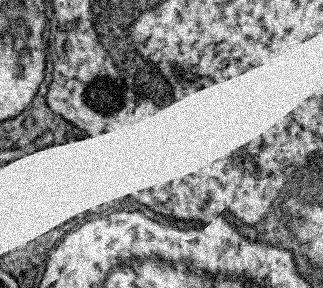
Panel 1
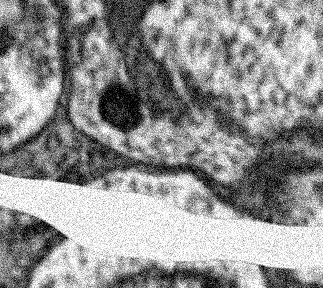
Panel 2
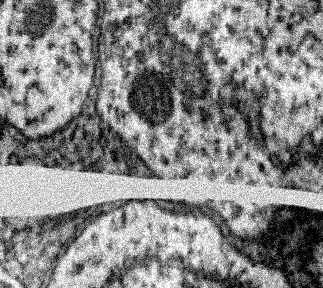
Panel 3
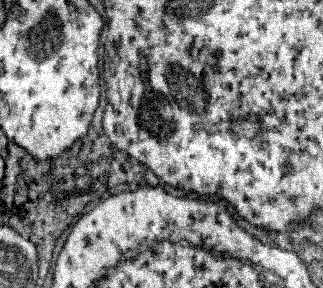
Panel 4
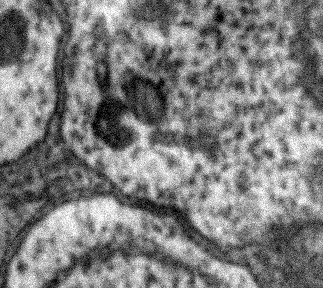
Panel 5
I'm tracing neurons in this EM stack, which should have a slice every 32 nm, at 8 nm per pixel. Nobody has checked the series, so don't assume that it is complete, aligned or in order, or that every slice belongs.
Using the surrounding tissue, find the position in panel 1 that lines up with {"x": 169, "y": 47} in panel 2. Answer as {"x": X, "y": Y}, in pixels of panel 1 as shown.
{"x": 158, "y": 47}

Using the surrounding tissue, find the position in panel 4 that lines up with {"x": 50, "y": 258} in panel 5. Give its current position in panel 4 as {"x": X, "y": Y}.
{"x": 98, "y": 253}

